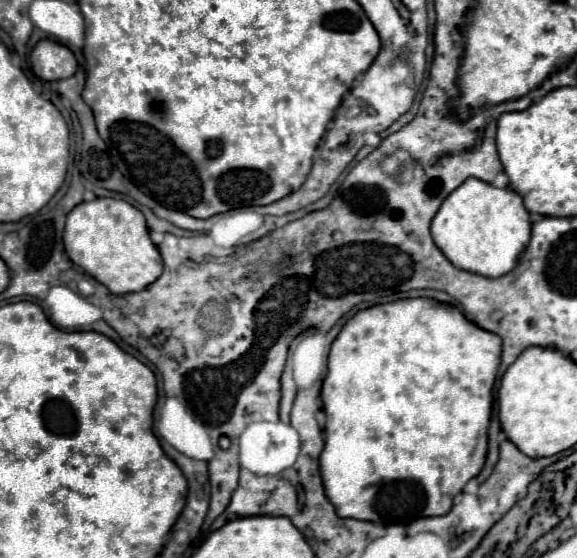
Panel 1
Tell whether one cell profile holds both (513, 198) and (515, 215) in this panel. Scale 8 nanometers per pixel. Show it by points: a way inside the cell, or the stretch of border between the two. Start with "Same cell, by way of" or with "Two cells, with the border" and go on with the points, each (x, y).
Same cell, by way of (515, 207)

